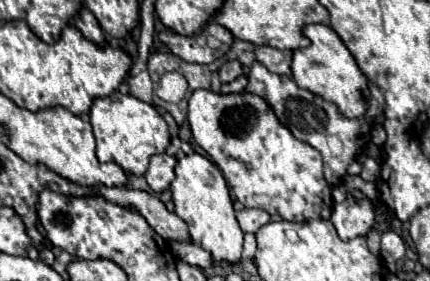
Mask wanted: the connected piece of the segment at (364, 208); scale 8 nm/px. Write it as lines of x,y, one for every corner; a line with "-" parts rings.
349,195
343,203
333,207
331,223
343,241
365,235
375,223
375,207
369,199
355,199

